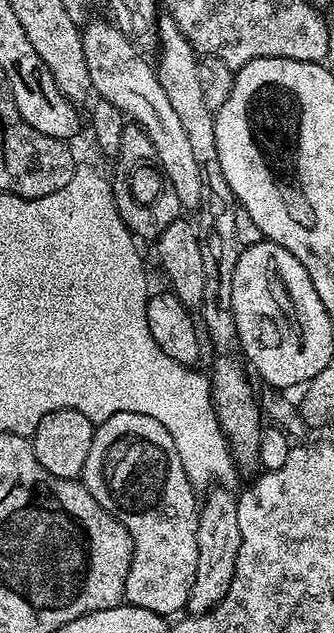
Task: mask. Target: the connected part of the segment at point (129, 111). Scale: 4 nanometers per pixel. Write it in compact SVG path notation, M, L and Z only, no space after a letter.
M106 21L91 22L88 26L84 25L81 30L83 47L85 48L85 64L89 68L89 80L91 81L92 91L100 99L116 105L120 112L130 119L134 125L140 126L147 133L153 148L157 152L159 166L165 172L169 184L173 184L173 192L177 192L177 200L180 207L184 211L198 211L201 204L201 175L197 168L197 160L193 157L189 139L187 139L185 128L181 125L181 120L177 116L177 111L173 108L173 104L169 104L169 96L165 92L165 88L161 88L156 67L152 63L150 66L138 54L140 51L137 49L136 43L128 35L121 33L114 21Z

